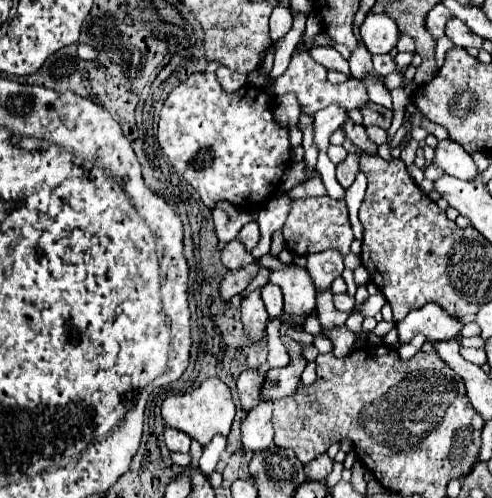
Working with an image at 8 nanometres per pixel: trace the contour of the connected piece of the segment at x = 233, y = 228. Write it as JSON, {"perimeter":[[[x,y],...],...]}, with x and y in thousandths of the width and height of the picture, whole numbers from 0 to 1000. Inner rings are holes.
{"perimeter":[[[445,404],[433,416],[437,464],[441,464],[441,476],[449,488],[465,488],[465,484],[482,480],[490,456],[514,440],[518,440],[518,428],[490,424],[486,416],[478,416],[474,408],[461,408],[461,404]]]}

